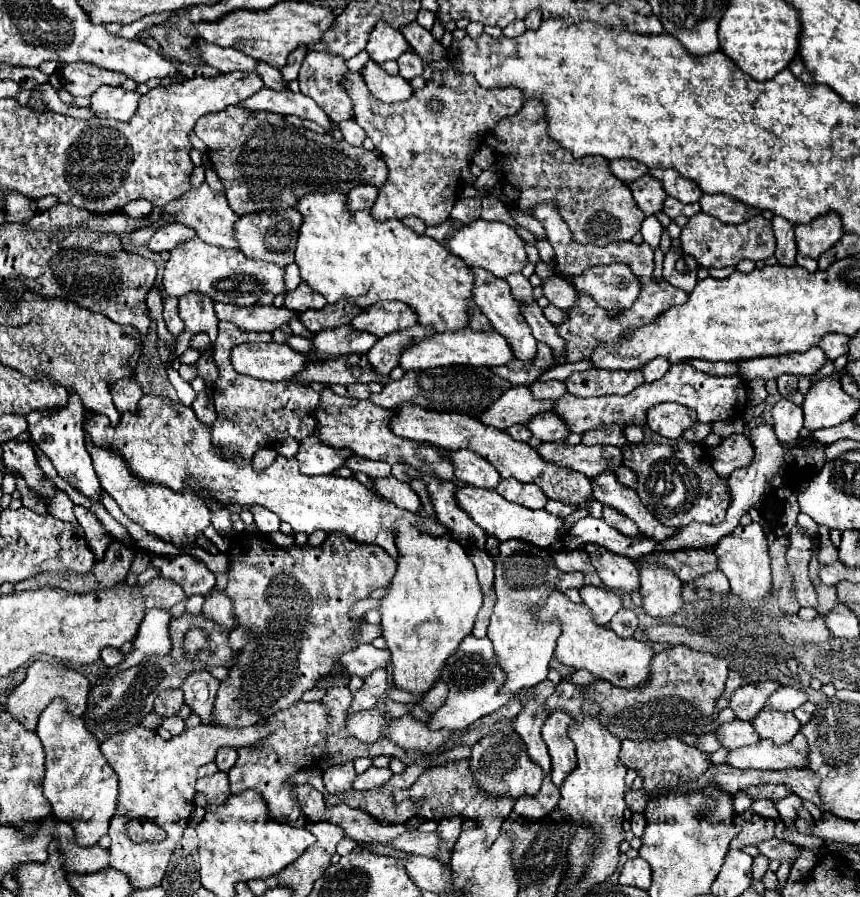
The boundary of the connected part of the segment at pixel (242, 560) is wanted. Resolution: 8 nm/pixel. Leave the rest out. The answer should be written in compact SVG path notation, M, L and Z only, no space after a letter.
M244 531L232 537L226 553L230 559L226 593L234 603L238 625L248 627L252 635L240 651L236 665L230 669L228 679L222 681L218 689L212 717L224 727L248 727L268 719L268 715L280 709L288 709L302 697L304 691L312 689L320 677L330 673L342 653L358 647L354 631L360 621L350 619L348 611L356 601L370 597L374 589L386 587L392 581L396 561L382 547L352 541L342 531L328 533L326 541L318 547L278 547L260 533Z

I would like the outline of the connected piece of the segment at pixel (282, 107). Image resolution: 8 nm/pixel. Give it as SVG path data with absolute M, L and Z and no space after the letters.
M260 89L256 95L244 99L240 103L246 111L270 111L280 115L296 115L300 119L310 119L318 125L322 125L326 131L332 131L332 123L320 107L316 107L316 101L308 99L302 93L292 91L272 91L272 89Z

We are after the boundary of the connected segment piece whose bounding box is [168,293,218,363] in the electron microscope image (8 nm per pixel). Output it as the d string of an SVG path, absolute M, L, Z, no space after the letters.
M188 293L180 297L180 317L186 325L184 333L176 339L176 351L170 355L170 363L174 363L174 359L178 359L186 349L190 339L196 333L208 333L210 341L214 343L216 339L216 331L218 331L218 317L214 313L214 301L206 295L198 295L198 293Z

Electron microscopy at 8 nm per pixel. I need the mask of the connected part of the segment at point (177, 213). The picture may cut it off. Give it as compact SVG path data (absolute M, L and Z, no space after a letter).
M202 183L200 187L192 187L188 191L188 195L182 195L180 199L174 199L172 203L168 203L168 207L162 209L162 219L158 223L152 223L148 227L140 227L136 229L128 241L134 243L134 245L146 245L150 241L150 237L160 229L164 227L170 219L174 219L176 223L182 223L186 227L192 227L196 231L196 235L204 241L204 243L210 243L210 245L218 245L218 247L224 247L224 249L236 249L236 241L232 239L232 227L238 219L238 215L230 209L228 201L226 201L226 195L224 193L216 193L210 189L208 183Z

